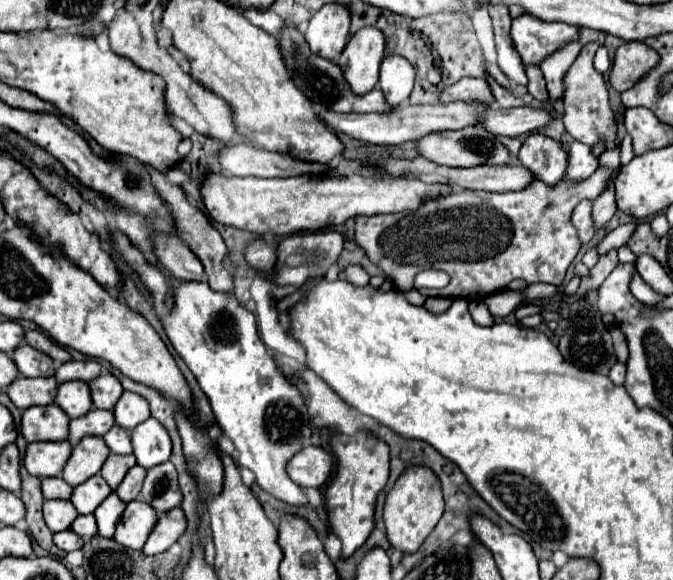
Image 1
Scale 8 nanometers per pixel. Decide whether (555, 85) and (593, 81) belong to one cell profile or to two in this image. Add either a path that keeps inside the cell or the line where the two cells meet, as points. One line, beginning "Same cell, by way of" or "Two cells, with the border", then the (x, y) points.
Two cells, with the border (562, 99), (565, 93), (565, 76), (568, 74), (570, 67), (573, 65), (573, 62), (577, 59), (577, 56), (581, 51), (581, 48), (584, 46)

